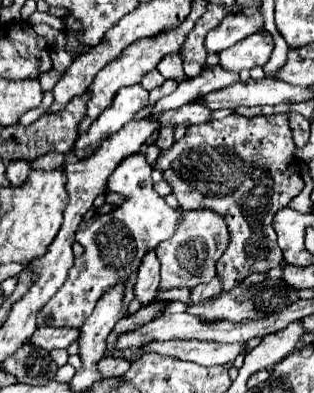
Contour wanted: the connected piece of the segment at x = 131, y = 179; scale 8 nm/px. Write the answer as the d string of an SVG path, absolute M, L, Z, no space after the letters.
M142 153L124 159L114 173L108 177L108 189L126 197L126 201L106 215L94 215L90 221L80 223L76 231L76 241L84 247L84 253L74 259L68 271L66 283L56 291L56 295L38 311L38 327L74 327L82 329L82 323L92 315L98 299L104 295L106 287L112 283L126 283L140 267L146 251L156 249L156 245L176 231L178 213L160 197L152 187L152 167Z

